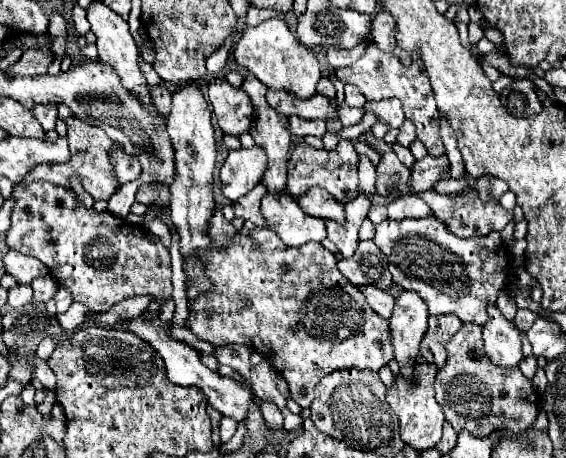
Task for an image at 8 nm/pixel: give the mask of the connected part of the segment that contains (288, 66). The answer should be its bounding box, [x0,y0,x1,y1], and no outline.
[235,18,321,98]

